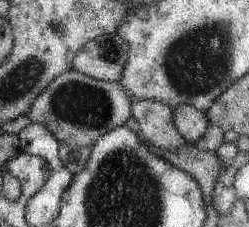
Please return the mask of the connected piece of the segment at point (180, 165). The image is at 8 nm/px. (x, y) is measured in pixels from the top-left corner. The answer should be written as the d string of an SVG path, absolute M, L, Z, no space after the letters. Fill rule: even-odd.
M146 143L144 144L148 150L156 156L161 156L164 160L167 160L172 166L175 166L178 170L189 174L195 183L200 187L202 195L202 202L204 206L212 206L212 191L215 180L222 174L224 167L219 161L219 158L212 151L201 151L198 150L194 145L185 144L181 146L177 151L159 151L157 148L149 147Z

